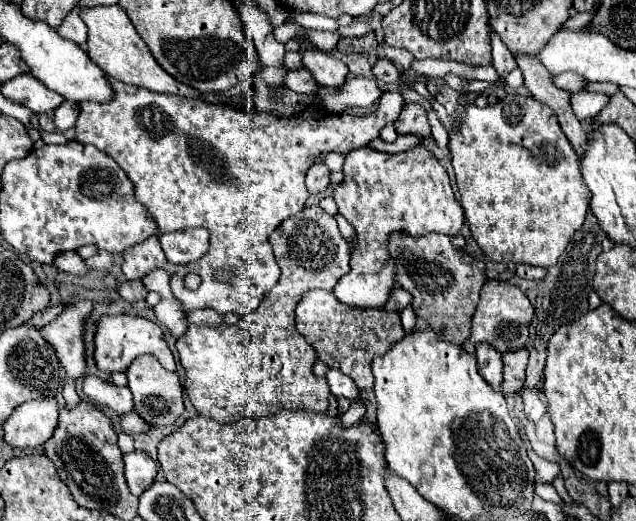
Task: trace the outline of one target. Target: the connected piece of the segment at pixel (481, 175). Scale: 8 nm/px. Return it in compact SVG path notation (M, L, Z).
M416 80L412 88L431 103L448 130L448 148L452 154L458 192L462 196L460 202L466 214L466 224L470 226L472 238L482 248L482 252L494 262L514 262L542 268L554 266L574 232L582 226L592 196L582 182L578 156L562 134L558 120L554 118L554 110L536 102L532 96L504 92L500 102L494 106L466 106L462 121L454 122L444 106L428 94L424 82Z

